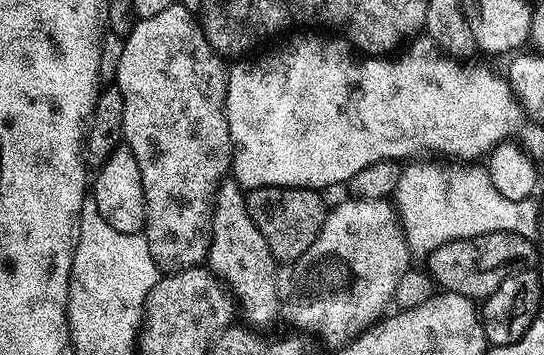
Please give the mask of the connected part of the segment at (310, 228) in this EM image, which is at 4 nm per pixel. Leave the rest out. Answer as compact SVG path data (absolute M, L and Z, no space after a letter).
M251 188L245 192L247 214L255 222L259 234L267 238L267 246L274 260L282 265L292 265L315 242L327 215L327 203L320 191L315 188Z

